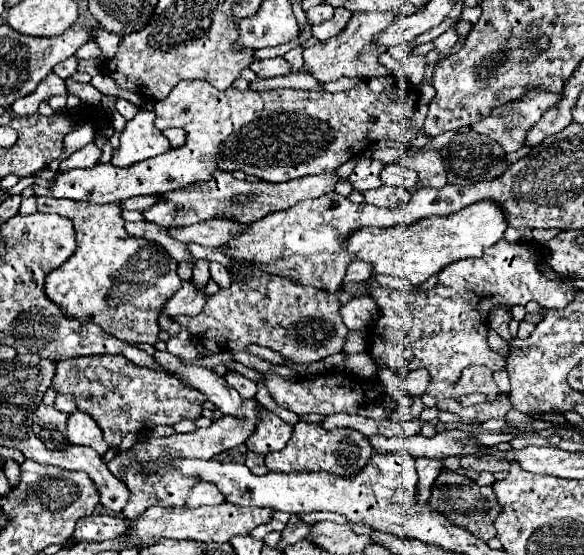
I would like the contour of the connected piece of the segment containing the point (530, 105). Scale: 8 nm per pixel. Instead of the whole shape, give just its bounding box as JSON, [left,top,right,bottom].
[472,92,560,152]

